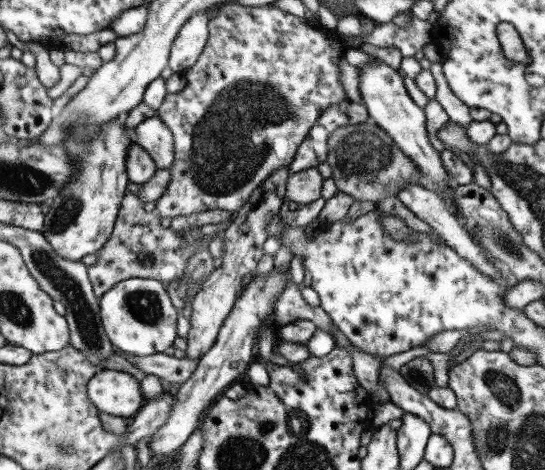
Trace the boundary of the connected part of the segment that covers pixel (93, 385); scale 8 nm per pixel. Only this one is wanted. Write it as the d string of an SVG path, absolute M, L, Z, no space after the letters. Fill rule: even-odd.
M99 370L86 382L87 397L96 412L130 421L144 404L139 382L120 371Z

